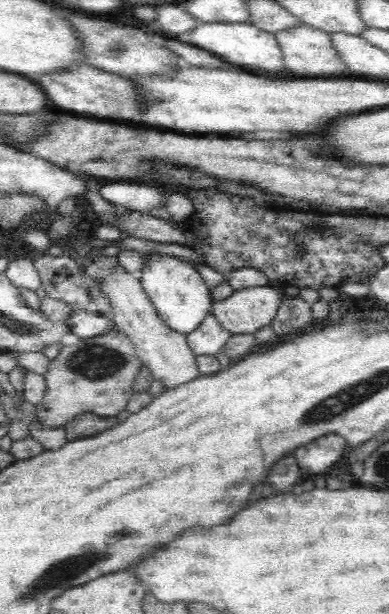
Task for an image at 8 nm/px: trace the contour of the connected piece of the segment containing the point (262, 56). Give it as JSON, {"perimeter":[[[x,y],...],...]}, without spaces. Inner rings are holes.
{"perimeter":[[[197,21],[195,28],[189,32],[189,42],[197,48],[203,48],[219,58],[223,58],[229,64],[241,66],[245,70],[253,70],[257,74],[283,74],[283,57],[281,49],[277,45],[275,35],[263,32],[249,22],[200,22]]]}

